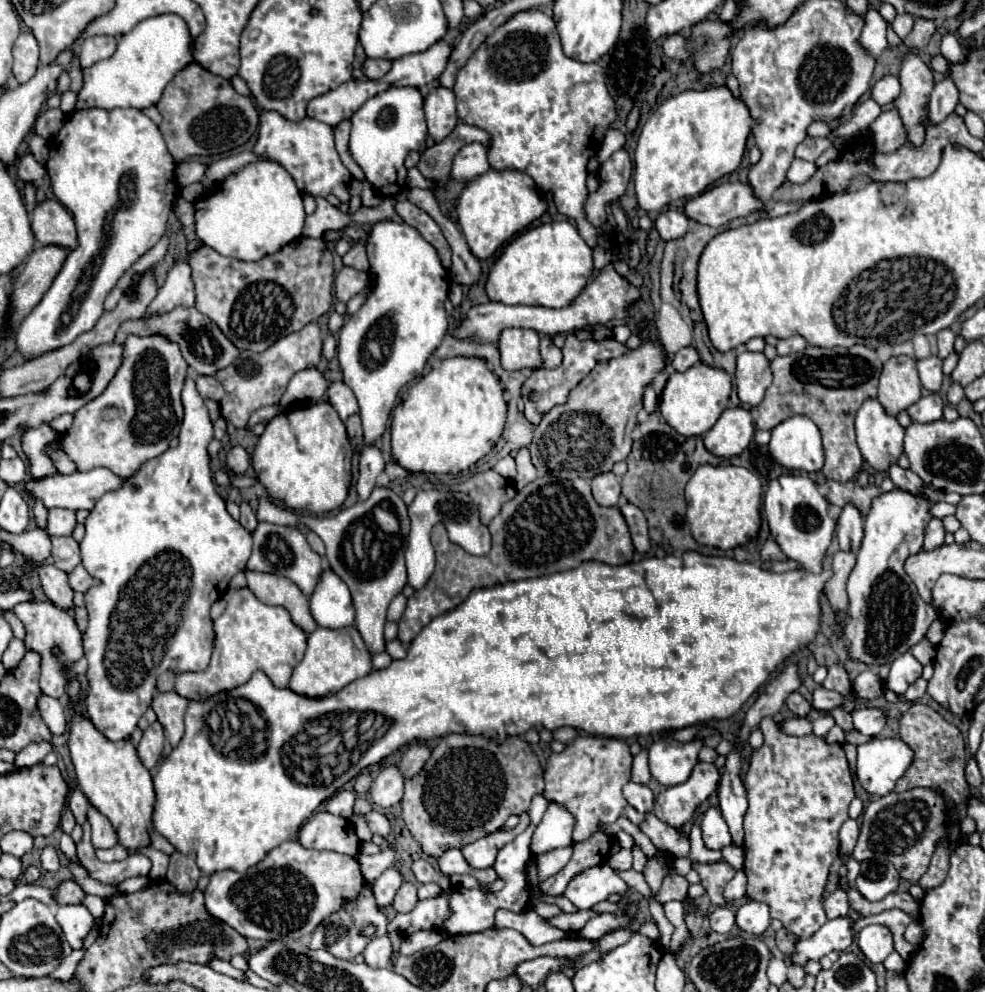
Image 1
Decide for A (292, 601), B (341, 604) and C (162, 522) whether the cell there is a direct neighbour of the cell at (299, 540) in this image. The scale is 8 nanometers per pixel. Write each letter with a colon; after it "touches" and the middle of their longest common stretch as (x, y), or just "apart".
A: touches (283, 577)
B: touches (317, 582)
C: touches (250, 551)

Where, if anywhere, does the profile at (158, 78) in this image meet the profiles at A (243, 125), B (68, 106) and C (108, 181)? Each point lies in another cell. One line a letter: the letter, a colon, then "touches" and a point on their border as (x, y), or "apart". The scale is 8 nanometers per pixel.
A: touches (172, 79)
B: touches (77, 101)
C: touches (108, 109)

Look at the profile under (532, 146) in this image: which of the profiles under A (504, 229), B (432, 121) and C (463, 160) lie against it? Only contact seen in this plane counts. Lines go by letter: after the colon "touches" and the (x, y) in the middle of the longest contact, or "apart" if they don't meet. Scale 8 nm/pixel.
A: touches (523, 173)
B: touches (455, 104)
C: touches (487, 159)

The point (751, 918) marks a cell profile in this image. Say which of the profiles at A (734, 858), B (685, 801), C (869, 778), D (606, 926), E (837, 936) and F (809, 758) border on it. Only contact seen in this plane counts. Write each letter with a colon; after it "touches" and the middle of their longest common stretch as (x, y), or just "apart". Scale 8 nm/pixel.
A: apart
B: apart
C: apart
D: apart
E: apart
F: touches (763, 903)

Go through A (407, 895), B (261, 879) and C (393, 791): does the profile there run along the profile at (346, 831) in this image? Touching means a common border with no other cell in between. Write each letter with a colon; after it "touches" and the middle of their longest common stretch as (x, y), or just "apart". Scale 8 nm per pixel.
A: apart
B: touches (324, 850)
C: apart

